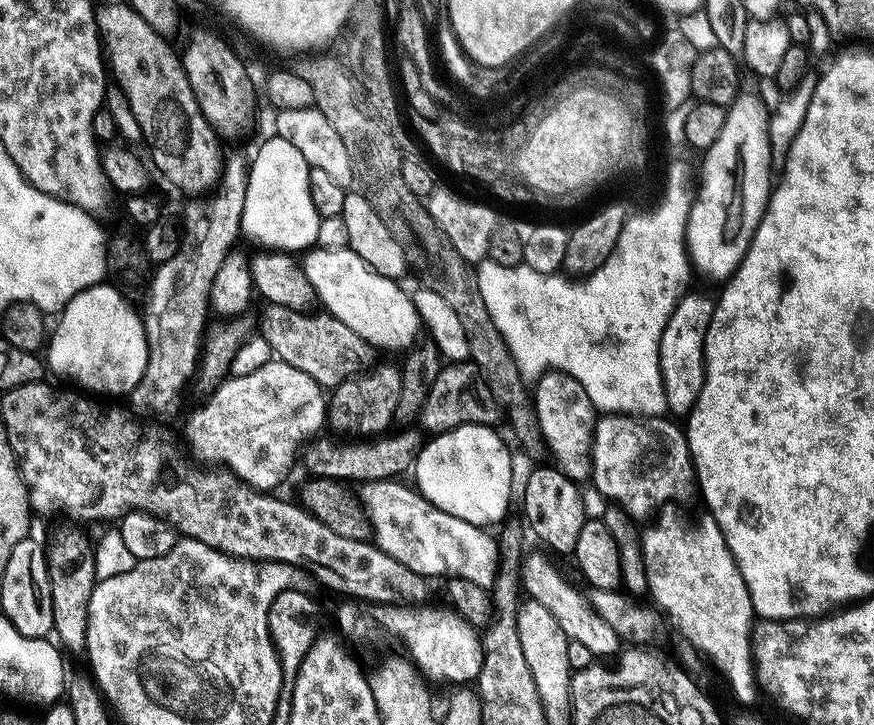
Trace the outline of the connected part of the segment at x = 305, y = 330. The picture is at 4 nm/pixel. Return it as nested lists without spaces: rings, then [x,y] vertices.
[[[268,304],[265,309],[258,330],[272,347],[273,357],[289,363],[297,370],[305,371],[322,389],[337,388],[342,382],[353,380],[373,367],[372,345],[354,334],[354,330],[350,330],[350,326],[346,326],[338,318],[327,314],[316,316],[317,314],[290,310],[277,304]]]

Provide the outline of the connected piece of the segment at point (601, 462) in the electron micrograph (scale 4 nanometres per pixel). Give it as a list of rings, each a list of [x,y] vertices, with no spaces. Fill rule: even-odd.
[[[604,414],[599,417],[596,421],[596,435],[592,438],[592,474],[590,477],[591,483],[596,483],[596,488],[605,496],[608,500],[617,500],[630,515],[636,520],[644,520],[647,516],[655,517],[657,513],[665,507],[664,504],[672,495],[676,492],[676,487],[680,484],[680,479],[684,476],[684,464],[680,461],[680,456],[676,453],[676,448],[683,449],[686,444],[686,432],[683,427],[680,428],[668,418],[633,418],[630,416],[622,416],[619,414]]]

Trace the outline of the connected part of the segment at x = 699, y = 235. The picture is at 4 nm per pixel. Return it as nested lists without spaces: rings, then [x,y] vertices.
[[[748,90],[741,91],[727,109],[728,117],[722,126],[722,134],[718,134],[718,142],[703,153],[704,177],[700,180],[700,193],[695,193],[692,208],[688,212],[688,234],[686,251],[691,267],[700,268],[704,276],[712,280],[724,282],[740,267],[748,246],[752,243],[752,235],[760,225],[760,219],[768,207],[768,198],[774,187],[772,144],[769,140],[770,108],[764,105],[760,96]]]

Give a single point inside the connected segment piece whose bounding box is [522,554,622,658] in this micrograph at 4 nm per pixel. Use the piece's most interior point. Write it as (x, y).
(578, 621)

